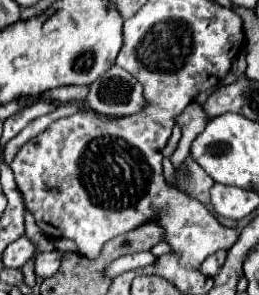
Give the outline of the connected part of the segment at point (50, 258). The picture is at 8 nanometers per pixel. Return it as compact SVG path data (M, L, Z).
M55 249L51 253L41 253L35 261L35 273L43 279L55 275L57 269L59 269L59 263L63 261L65 255L73 255L73 253L71 251L61 251L61 249Z

